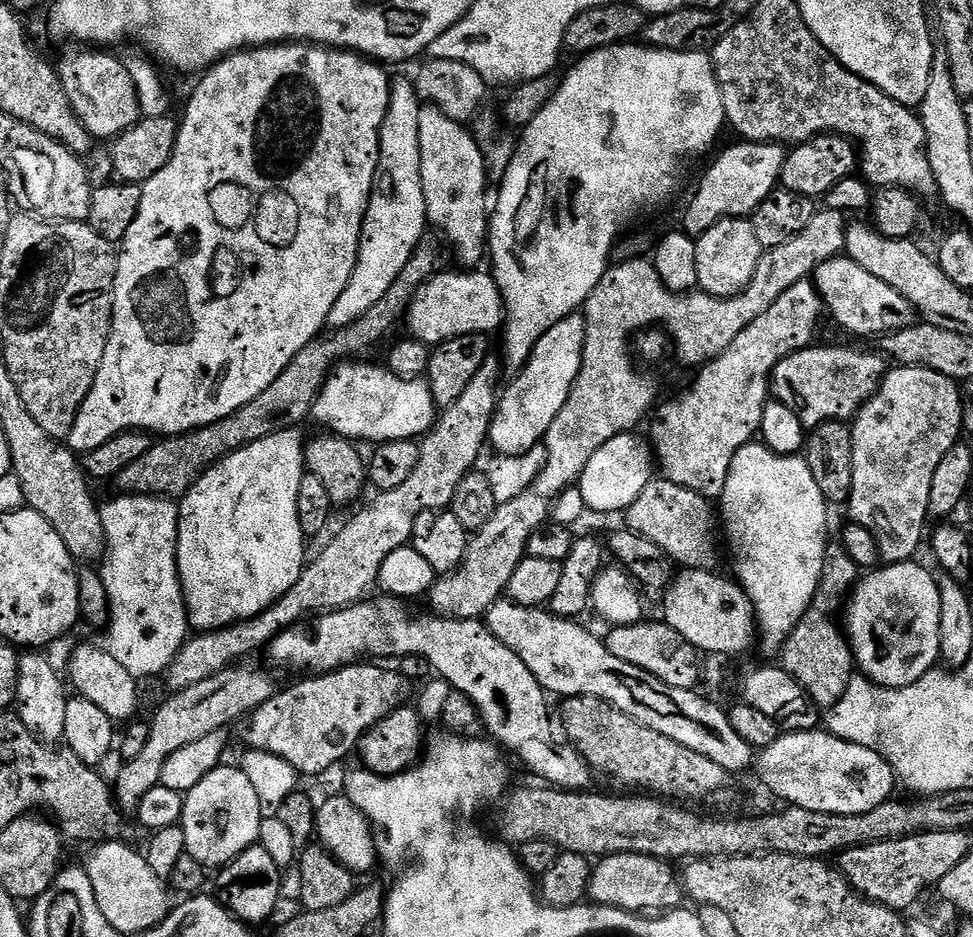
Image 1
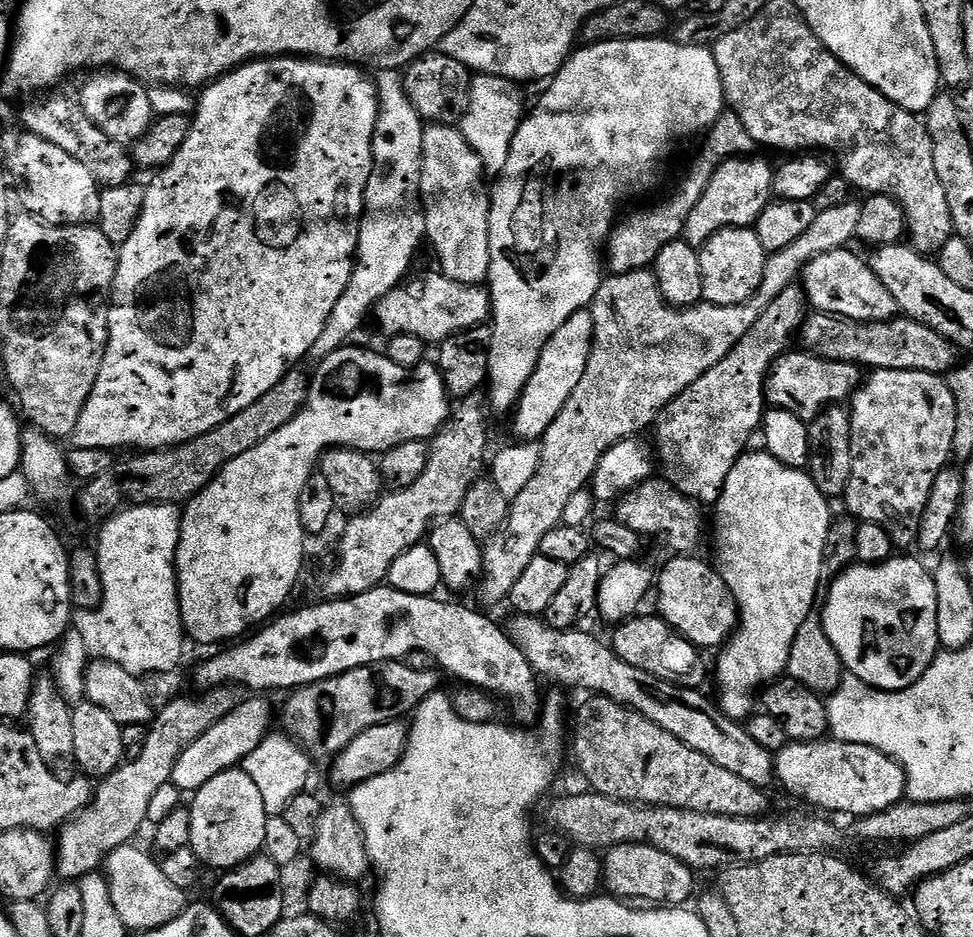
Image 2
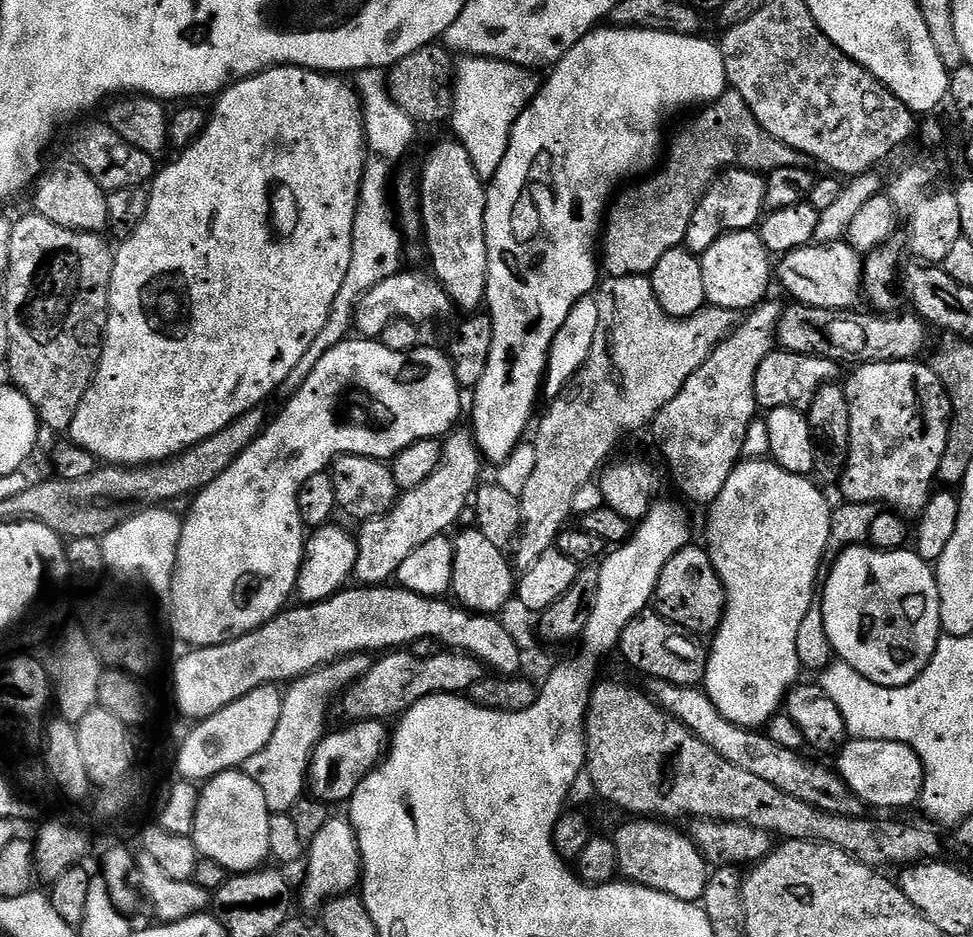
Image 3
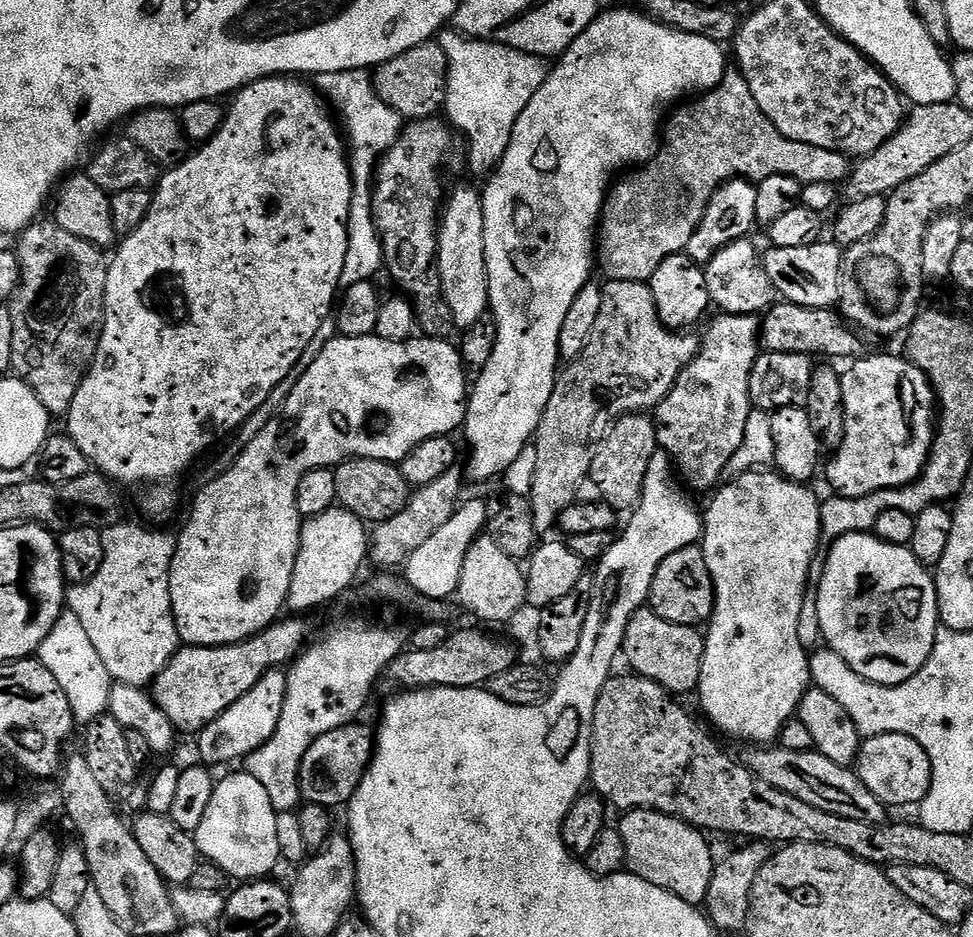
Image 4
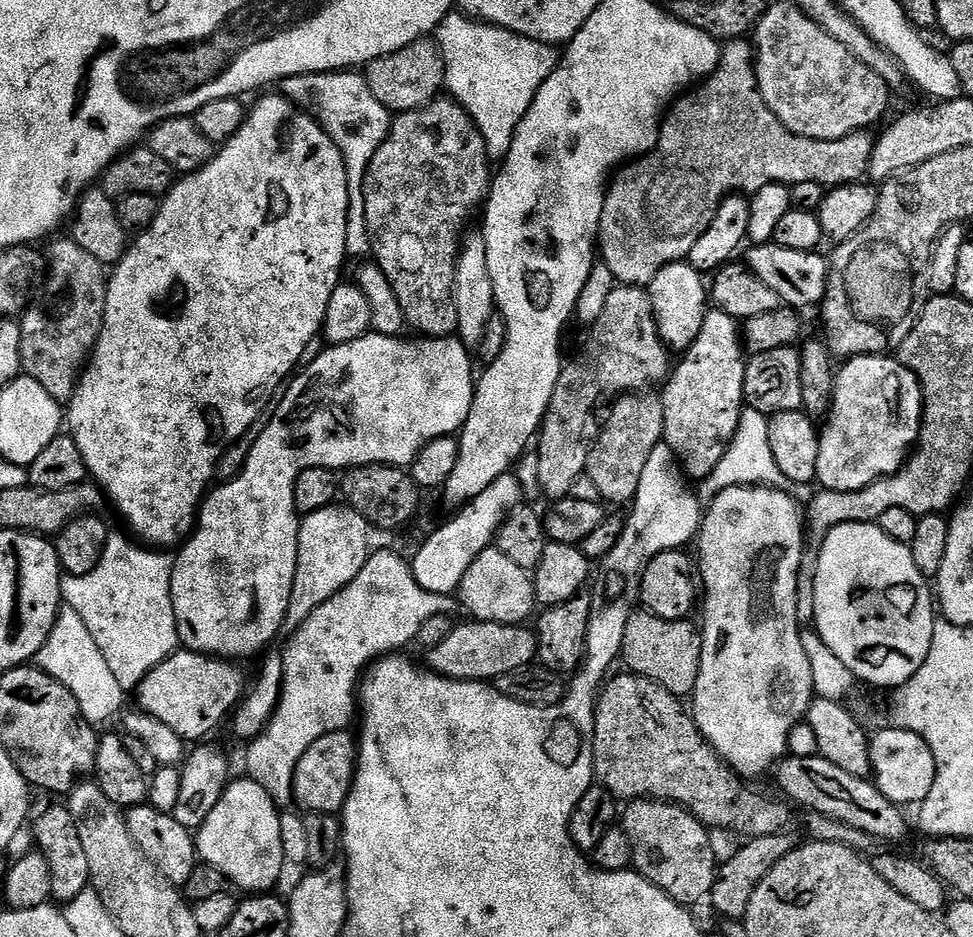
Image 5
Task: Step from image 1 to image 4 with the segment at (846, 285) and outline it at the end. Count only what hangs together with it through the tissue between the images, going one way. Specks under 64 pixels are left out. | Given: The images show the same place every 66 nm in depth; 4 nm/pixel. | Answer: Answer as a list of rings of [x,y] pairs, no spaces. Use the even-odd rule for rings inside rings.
[[[817,242],[810,246],[789,246],[787,250],[769,247],[762,263],[766,278],[776,288],[781,301],[807,308],[832,308],[840,299],[842,249],[835,242]]]

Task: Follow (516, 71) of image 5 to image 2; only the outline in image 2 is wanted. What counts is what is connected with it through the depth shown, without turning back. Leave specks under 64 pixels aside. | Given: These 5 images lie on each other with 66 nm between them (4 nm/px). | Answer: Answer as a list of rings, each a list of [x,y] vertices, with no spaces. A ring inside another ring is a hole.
[[[483,74],[477,75],[470,86],[468,107],[463,109],[461,116],[464,117],[458,121],[458,127],[466,142],[470,142],[474,154],[478,154],[485,177],[498,178],[506,166],[506,158],[510,158],[514,134],[518,134],[520,122],[526,115],[520,88],[521,85],[515,80]]]

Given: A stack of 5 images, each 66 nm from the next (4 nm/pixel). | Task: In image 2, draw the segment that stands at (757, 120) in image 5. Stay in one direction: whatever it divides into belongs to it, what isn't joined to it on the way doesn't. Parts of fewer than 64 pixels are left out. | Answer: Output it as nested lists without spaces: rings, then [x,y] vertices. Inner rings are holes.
[[[731,110],[725,111],[712,123],[703,140],[704,153],[701,154],[700,160],[694,161],[689,166],[688,173],[680,184],[680,192],[650,205],[649,208],[640,208],[637,212],[630,213],[625,220],[623,217],[613,227],[606,245],[606,268],[609,273],[626,274],[651,269],[656,263],[658,254],[662,254],[662,250],[670,246],[670,242],[683,237],[686,218],[690,218],[690,210],[698,206],[698,198],[702,198],[710,178],[716,173],[716,165],[733,158],[748,158],[753,155],[753,138],[745,130],[742,118],[738,118]]]

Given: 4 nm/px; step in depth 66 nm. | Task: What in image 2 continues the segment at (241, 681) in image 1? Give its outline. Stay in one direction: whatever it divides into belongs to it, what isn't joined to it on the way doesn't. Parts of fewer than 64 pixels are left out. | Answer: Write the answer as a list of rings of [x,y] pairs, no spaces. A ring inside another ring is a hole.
[[[225,686],[209,688],[203,694],[196,694],[200,696],[180,696],[153,715],[142,754],[133,760],[125,760],[119,768],[103,777],[95,785],[92,801],[77,816],[60,825],[54,847],[55,875],[61,881],[79,882],[86,874],[97,871],[112,852],[136,840],[140,827],[148,824],[150,798],[158,794],[161,786],[170,783],[175,762],[183,751],[216,722],[234,711],[238,705],[236,692],[235,687]]]

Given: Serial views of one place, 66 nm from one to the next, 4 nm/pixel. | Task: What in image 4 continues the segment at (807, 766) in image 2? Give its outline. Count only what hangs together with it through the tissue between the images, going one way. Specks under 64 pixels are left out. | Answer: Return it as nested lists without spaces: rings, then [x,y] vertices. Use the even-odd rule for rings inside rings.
[[[878,734],[867,737],[861,743],[860,753],[856,755],[854,765],[856,777],[859,778],[886,806],[892,804],[912,804],[918,806],[926,798],[932,781],[930,758],[914,738],[906,734]]]

